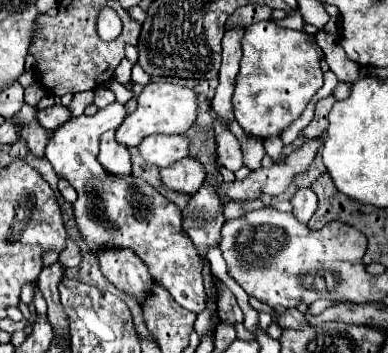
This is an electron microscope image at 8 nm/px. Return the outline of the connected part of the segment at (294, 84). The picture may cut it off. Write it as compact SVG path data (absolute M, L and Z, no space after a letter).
M273 21L249 25L243 33L241 49L241 69L233 95L235 119L245 133L259 139L279 135L303 113L309 99L323 87L323 71L319 65L323 51L315 43L315 37L279 27Z

